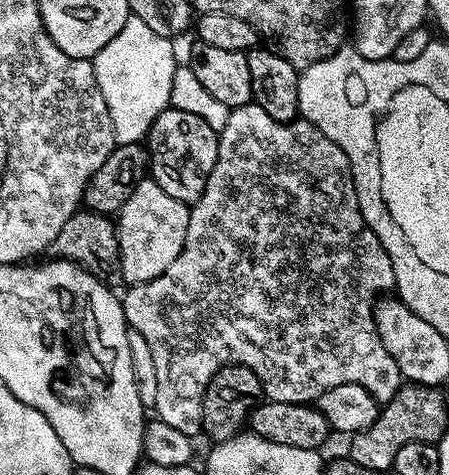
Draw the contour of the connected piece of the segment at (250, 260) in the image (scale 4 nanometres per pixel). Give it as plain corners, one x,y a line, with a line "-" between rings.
256,103
240,105
229,111
227,123
219,131
217,162
207,179
207,187
189,210
187,239
183,251
179,251
179,259
175,259
175,263
171,263
163,275
147,283
128,286
121,297
126,325
139,331
139,335
143,335
143,339
147,339
151,346
155,380
159,382
159,391
155,391
155,403
152,406
157,412
156,420
176,427
178,431
183,431
183,435
196,438
202,432
200,415
205,388
207,383
211,383
215,371
219,371
223,365
242,365
255,371
255,375
259,375
262,394
268,400
279,403
291,403
295,395
301,395
297,393
316,395
331,387
339,387
339,383
359,383
359,387
367,387
367,391
371,391
379,403
391,400
400,391
403,384
401,372
395,359
387,355
387,347
383,347
383,339
379,339
373,318
375,302
395,286
395,271
383,243
379,243
375,231
371,231
363,219
352,172
343,147
339,147
339,143
331,143
331,139
327,139
319,127
307,120
276,121

